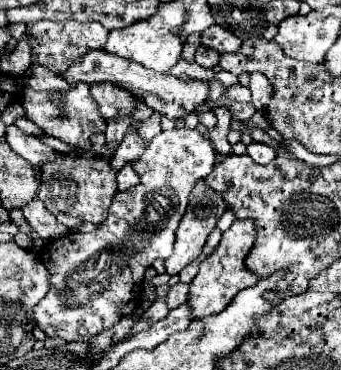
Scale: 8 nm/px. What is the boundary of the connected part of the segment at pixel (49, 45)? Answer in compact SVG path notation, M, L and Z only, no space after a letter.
M40 20L40 22L30 22L28 32L34 36L34 40L32 40L32 60L46 66L48 70L52 70L56 74L64 72L72 62L82 60L82 56L88 50L102 48L106 44L106 36L108 36L108 30L104 26L100 26L98 22L78 24L78 22Z

